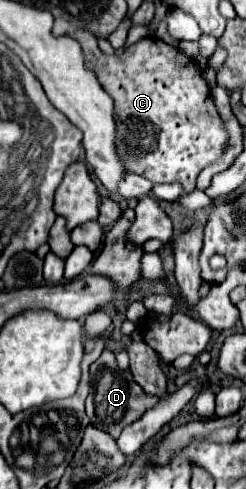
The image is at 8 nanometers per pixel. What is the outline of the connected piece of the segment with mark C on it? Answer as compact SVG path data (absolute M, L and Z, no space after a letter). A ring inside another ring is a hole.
M55 18L53 32L57 36L67 34L75 38L81 48L85 50L85 64L89 70L95 72L97 80L105 88L105 92L115 100L115 114L117 114L117 150L121 150L121 160L129 166L129 174L139 174L155 184L161 182L175 182L179 180L187 192L195 190L195 180L199 172L219 160L227 146L229 146L229 134L225 130L225 124L221 120L221 114L215 106L215 100L211 96L209 84L205 82L205 72L199 68L195 58L185 56L179 48L157 40L157 38L145 38L133 46L129 46L121 56L117 54L103 54L97 46L97 38L81 28L75 28L65 18Z

